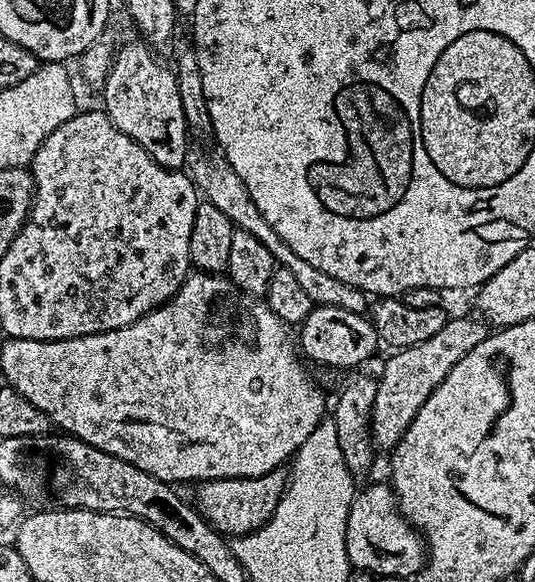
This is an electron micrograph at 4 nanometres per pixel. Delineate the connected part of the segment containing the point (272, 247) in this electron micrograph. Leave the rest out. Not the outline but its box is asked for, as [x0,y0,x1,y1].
[187,153,369,315]

